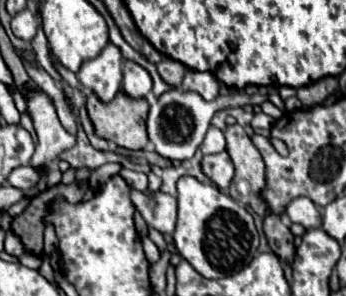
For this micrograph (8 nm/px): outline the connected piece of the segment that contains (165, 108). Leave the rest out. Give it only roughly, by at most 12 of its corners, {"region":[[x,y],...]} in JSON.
{"region":[[171,88],[147,116],[155,152],[187,160],[215,112],[261,105],[268,96],[233,92],[207,102]]}

